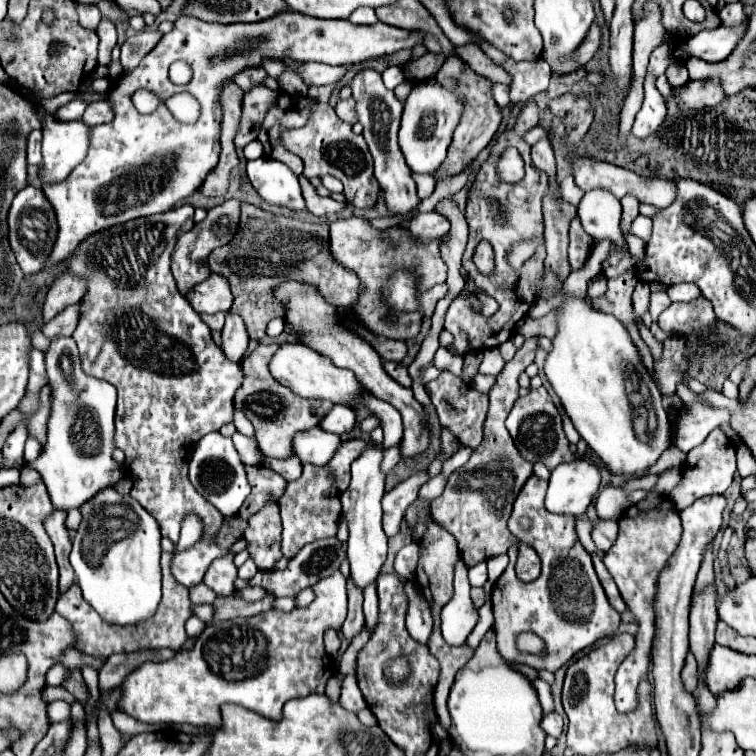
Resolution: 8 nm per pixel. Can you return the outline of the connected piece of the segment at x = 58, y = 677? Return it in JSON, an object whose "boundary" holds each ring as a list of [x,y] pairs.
{"boundary":[[[54,665],[50,671],[48,671],[48,677],[46,677],[46,683],[48,686],[59,686],[62,683],[62,679],[66,679],[66,667],[62,665]]]}

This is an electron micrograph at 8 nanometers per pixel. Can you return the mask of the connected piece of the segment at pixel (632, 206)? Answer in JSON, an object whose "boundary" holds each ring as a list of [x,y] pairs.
{"boundary":[[[626,195],[622,201],[622,223],[620,223],[620,229],[622,229],[622,233],[624,235],[628,235],[630,233],[630,223],[636,219],[636,215],[638,215],[638,199],[634,197],[634,195]]]}

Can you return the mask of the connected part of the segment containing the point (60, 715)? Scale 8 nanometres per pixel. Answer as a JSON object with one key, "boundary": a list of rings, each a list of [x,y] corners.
{"boundary":[[[54,701],[48,705],[48,721],[50,725],[58,723],[58,721],[66,721],[70,717],[70,707],[66,701]]]}

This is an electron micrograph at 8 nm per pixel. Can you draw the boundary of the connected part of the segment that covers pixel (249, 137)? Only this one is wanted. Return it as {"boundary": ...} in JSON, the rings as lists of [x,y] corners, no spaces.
{"boundary":[[[260,85],[254,87],[252,91],[244,93],[244,103],[242,103],[242,123],[240,129],[236,133],[236,147],[244,147],[250,141],[258,139],[260,133],[260,125],[264,121],[264,113],[268,113],[268,105],[272,105],[272,101],[276,99],[276,91]]]}

